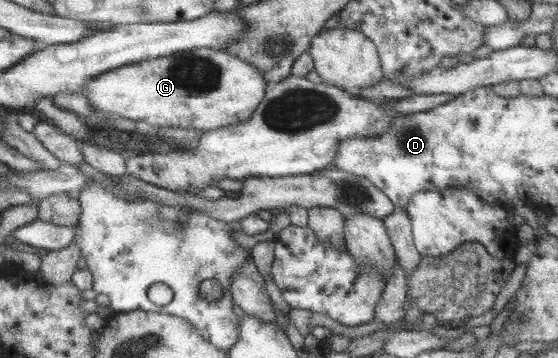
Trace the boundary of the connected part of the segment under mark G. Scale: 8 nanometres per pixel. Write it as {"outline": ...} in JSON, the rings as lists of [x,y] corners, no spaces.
{"outline":[[[198,48],[103,73],[87,85],[85,96],[105,114],[143,120],[154,130],[177,127],[209,132],[247,120],[264,98],[267,84],[249,62],[223,50]]]}

